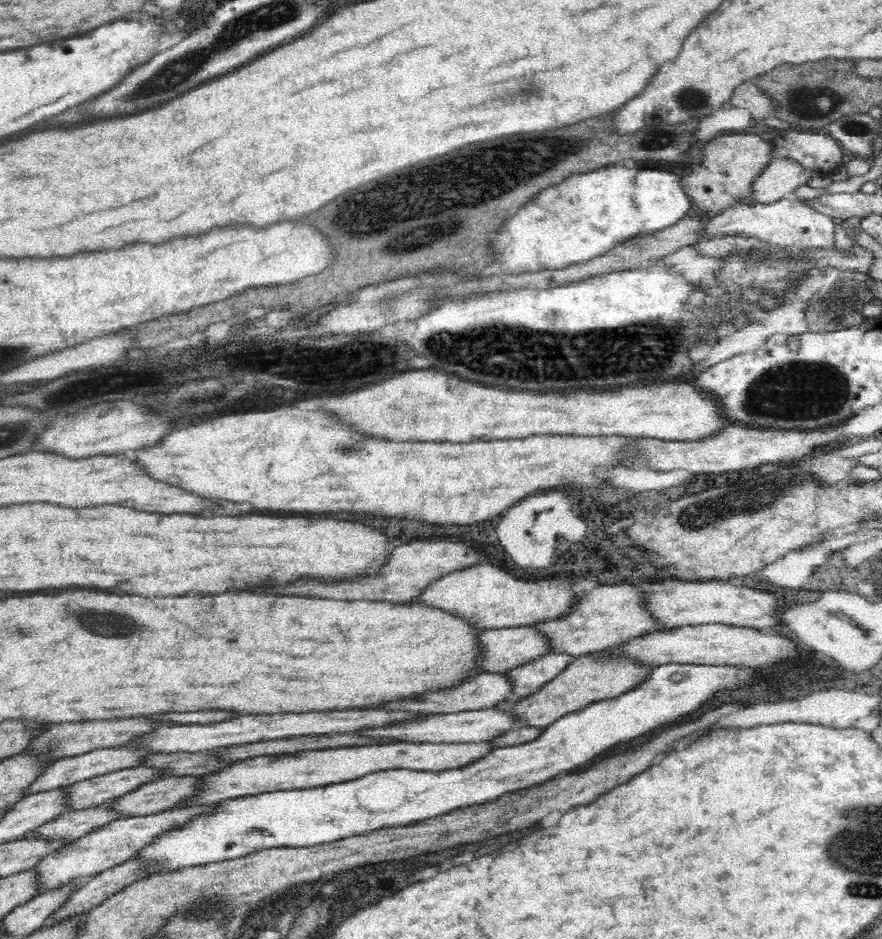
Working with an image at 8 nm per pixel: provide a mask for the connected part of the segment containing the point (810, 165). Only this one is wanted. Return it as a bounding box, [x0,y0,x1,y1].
[773,130,846,177]

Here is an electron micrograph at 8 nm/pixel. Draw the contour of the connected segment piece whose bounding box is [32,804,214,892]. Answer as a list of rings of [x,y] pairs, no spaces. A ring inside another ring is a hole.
[[[199,804],[189,807],[178,807],[156,814],[146,816],[124,817],[120,820],[114,820],[106,826],[94,828],[90,834],[71,840],[67,847],[56,850],[46,856],[34,869],[38,875],[38,885],[40,892],[59,889],[62,885],[67,885],[72,881],[90,878],[94,875],[104,872],[114,866],[118,866],[132,856],[142,846],[158,840],[158,834],[164,834],[168,830],[176,830],[184,826],[188,820],[202,816],[202,814],[212,814],[214,805]]]

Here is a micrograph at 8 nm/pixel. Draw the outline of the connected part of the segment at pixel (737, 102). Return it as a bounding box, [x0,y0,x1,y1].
[729,82,777,122]

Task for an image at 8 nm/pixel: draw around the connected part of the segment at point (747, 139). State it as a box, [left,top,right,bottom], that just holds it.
[682,134,772,218]

